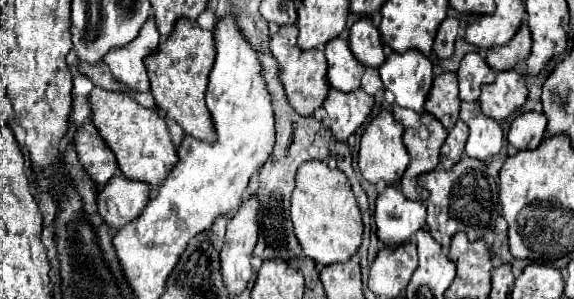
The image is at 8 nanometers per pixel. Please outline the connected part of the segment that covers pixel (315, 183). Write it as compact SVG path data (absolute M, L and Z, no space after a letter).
M310 160L298 168L290 216L304 254L318 266L348 262L362 244L362 216L348 178L340 170L330 170L324 162Z

